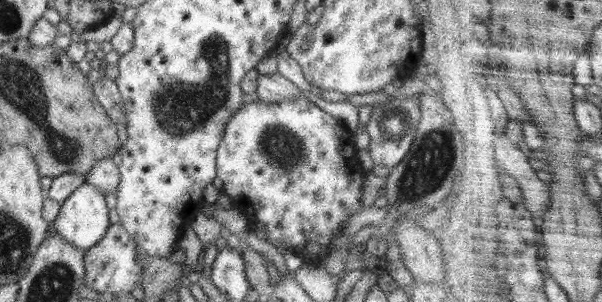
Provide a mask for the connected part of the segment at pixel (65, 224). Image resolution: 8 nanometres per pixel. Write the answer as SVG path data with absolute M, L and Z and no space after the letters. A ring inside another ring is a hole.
M85 182L63 201L60 212L52 223L50 233L62 236L70 244L74 244L76 248L80 248L86 253L102 239L110 225L105 196L94 185Z

